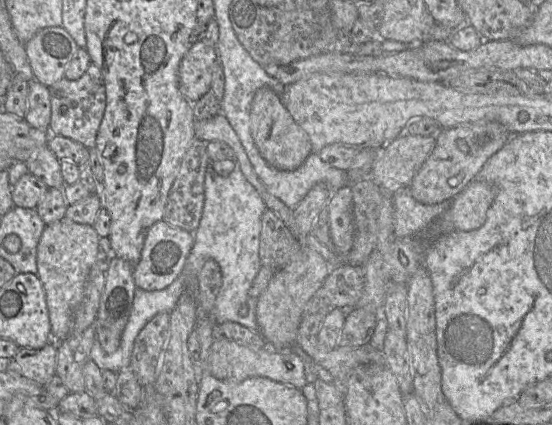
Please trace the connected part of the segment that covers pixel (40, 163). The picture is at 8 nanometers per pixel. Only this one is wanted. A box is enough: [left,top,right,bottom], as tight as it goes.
[24,146,66,189]

